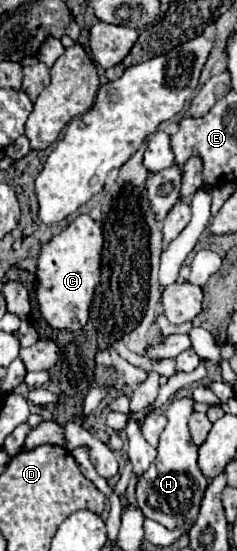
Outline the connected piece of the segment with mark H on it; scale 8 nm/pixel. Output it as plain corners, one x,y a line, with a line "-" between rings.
191,397
175,399
167,409
167,425
161,433
157,457
151,463
151,467
139,477
137,483
137,505
141,507
143,515
147,519
153,519
167,529
173,529
177,525
193,523
199,515
199,505
207,489
207,477
201,473
197,465
197,445
191,441
189,433
189,417
193,415
195,401

